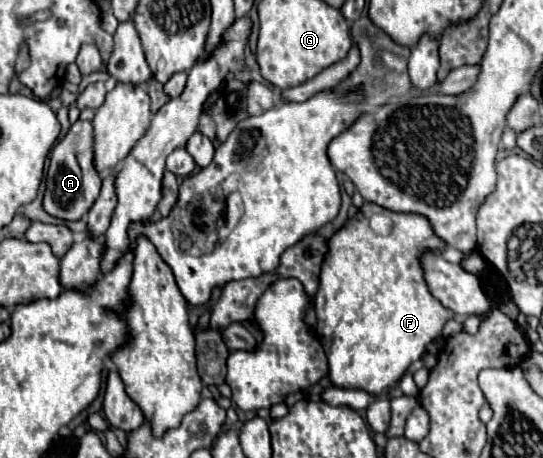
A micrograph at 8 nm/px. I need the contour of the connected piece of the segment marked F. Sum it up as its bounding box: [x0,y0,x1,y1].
[315,203,455,393]

